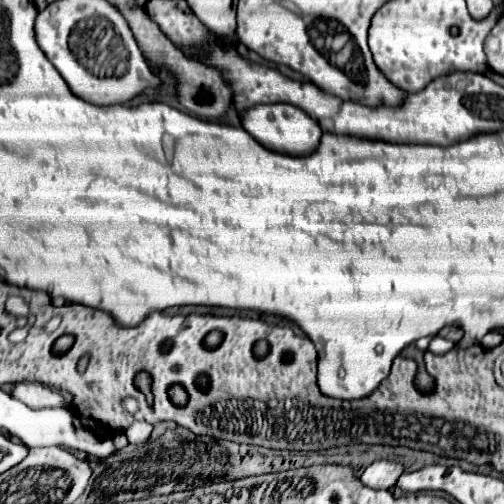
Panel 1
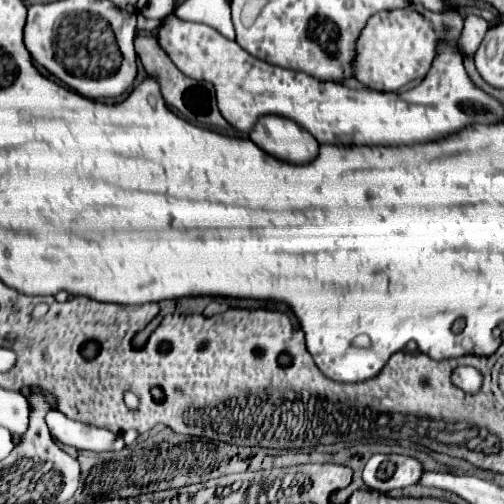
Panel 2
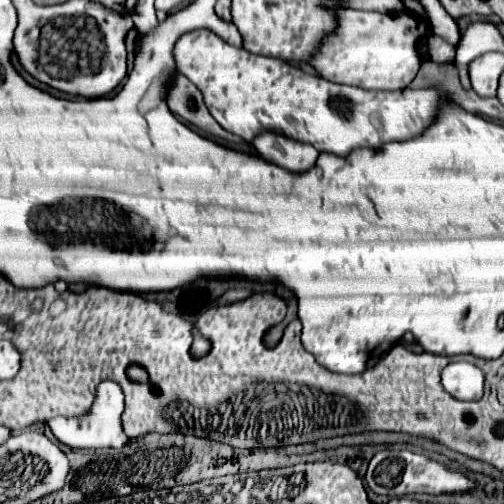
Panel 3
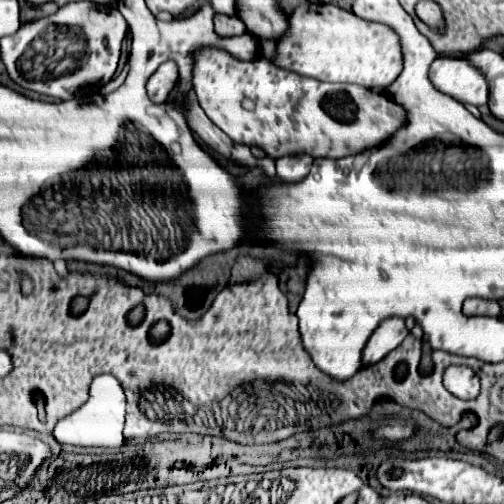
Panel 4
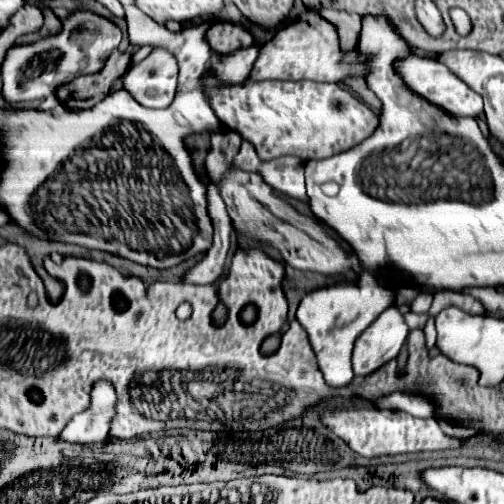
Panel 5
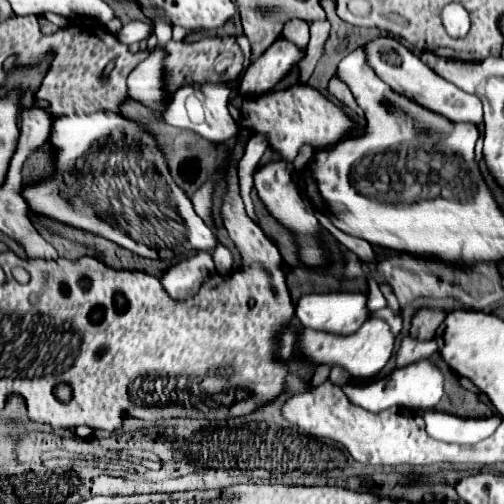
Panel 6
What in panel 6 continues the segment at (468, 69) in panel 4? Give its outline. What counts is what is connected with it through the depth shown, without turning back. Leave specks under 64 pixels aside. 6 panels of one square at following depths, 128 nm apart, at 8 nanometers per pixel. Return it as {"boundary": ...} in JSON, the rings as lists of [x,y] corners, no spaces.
{"boundary":[[[378,38],[366,44],[366,54],[368,54],[368,64],[372,64],[374,72],[398,94],[418,102],[420,106],[438,112],[446,116],[452,122],[482,122],[482,102],[478,96],[468,94],[454,86],[452,82],[444,80],[440,74],[430,70],[416,54],[412,54],[406,46],[402,46],[394,38]]]}

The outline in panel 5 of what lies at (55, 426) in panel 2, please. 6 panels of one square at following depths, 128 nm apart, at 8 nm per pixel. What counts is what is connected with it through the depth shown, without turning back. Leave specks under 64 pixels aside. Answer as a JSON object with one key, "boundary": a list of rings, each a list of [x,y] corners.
{"boundary":[[[108,380],[92,386],[90,408],[76,414],[60,432],[60,442],[104,444],[110,438],[110,422],[116,416],[116,390]]]}

